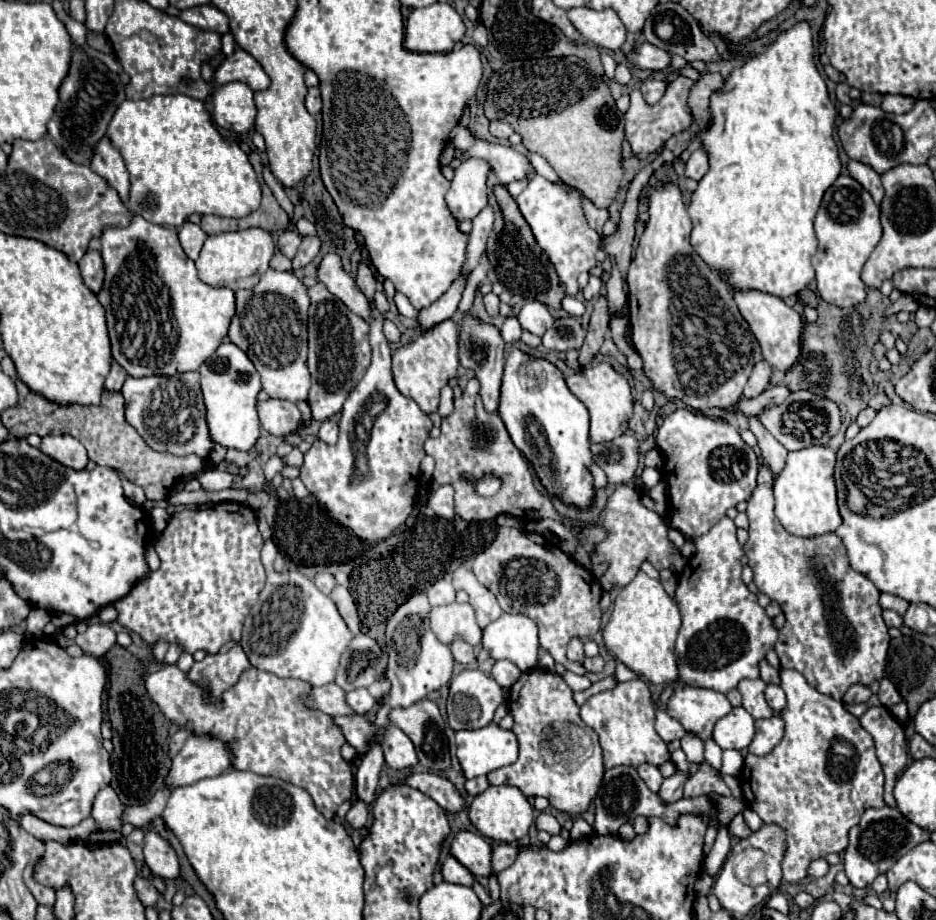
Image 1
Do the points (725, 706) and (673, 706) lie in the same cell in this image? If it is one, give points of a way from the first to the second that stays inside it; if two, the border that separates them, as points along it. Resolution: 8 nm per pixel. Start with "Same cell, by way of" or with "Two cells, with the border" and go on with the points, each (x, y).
Same cell, by way of (690, 707)

